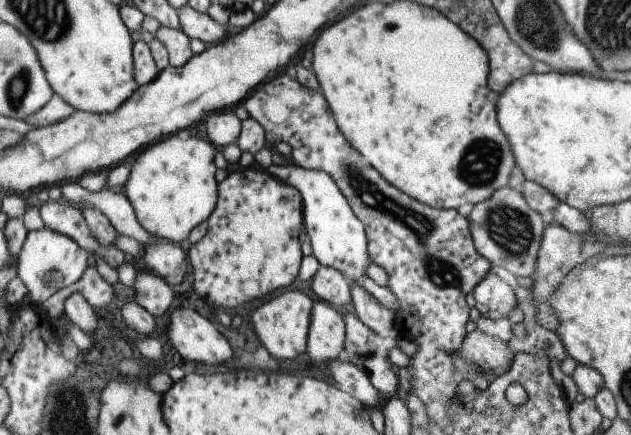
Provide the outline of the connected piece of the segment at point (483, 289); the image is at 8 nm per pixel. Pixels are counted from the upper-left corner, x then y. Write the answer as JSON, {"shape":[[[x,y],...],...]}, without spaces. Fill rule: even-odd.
{"shape":[[[493,272],[475,287],[473,293],[475,307],[485,317],[492,319],[512,317],[512,312],[517,308],[515,290]]]}

